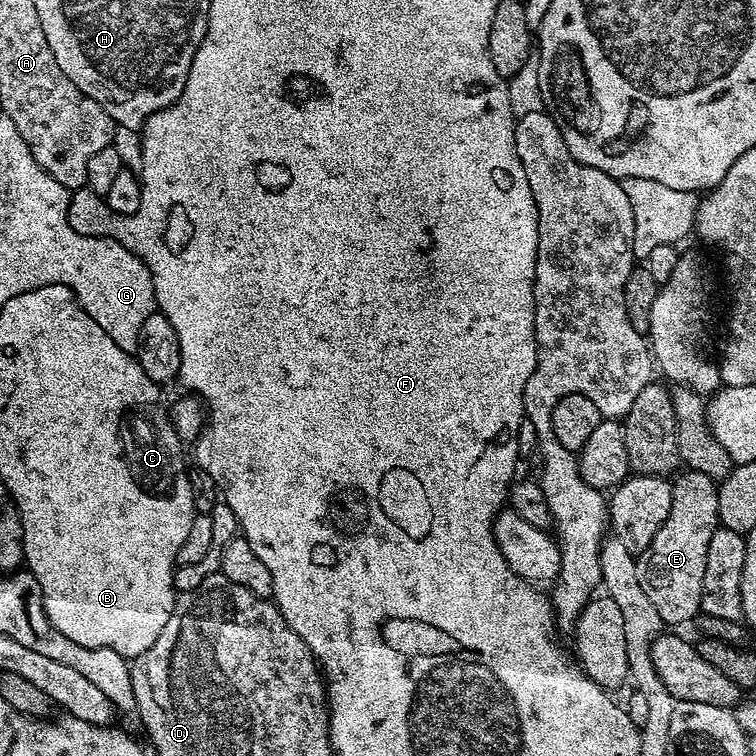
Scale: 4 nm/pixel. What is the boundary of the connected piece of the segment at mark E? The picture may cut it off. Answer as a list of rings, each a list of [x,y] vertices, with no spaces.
[[[684,470],[671,481],[671,486],[672,501],[666,522],[654,534],[652,545],[635,557],[638,582],[665,625],[680,624],[701,611],[706,550],[712,531],[718,526],[717,485],[708,476]]]

